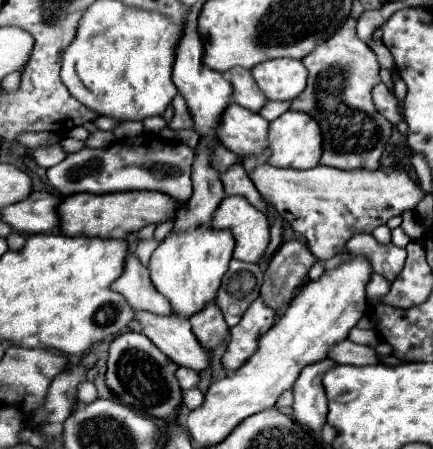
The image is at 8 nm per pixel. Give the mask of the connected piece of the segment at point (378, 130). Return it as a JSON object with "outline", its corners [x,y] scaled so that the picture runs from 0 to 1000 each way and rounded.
{"outline":[[[801,40],[769,85],[700,129],[700,143],[714,156],[709,196],[672,227],[672,241],[709,249],[737,272],[746,294],[741,365],[788,379],[875,374],[908,276],[861,232],[857,200],[880,183],[875,138],[861,111],[824,80],[824,45]]]}

